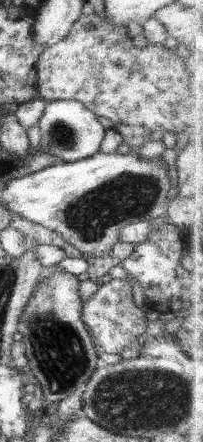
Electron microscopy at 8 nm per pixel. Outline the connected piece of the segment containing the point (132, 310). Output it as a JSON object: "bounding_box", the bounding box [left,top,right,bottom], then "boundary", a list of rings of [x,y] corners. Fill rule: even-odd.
{"bounding_box":[82,278,146,354],"boundary":[[[128,278],[112,279],[110,283],[100,285],[99,291],[86,298],[82,304],[82,321],[96,341],[95,349],[98,353],[106,351],[120,354],[132,341],[144,340],[146,337],[146,312],[136,306],[133,293],[137,290],[130,286],[130,282]]]}

